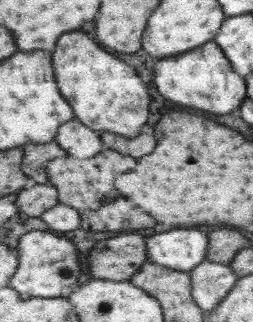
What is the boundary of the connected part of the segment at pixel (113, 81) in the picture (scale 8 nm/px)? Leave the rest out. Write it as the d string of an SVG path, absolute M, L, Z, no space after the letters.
M71 31L59 39L59 47L55 47L54 73L55 79L59 81L58 88L66 98L71 107L75 107L75 117L87 125L93 131L111 131L127 137L137 137L141 133L141 127L147 123L149 117L149 95L145 83L139 79L133 67L125 65L121 59L109 55L103 51L89 35L81 31Z

